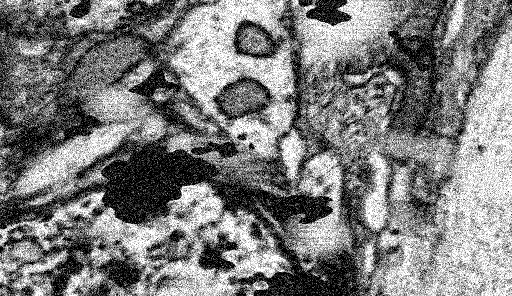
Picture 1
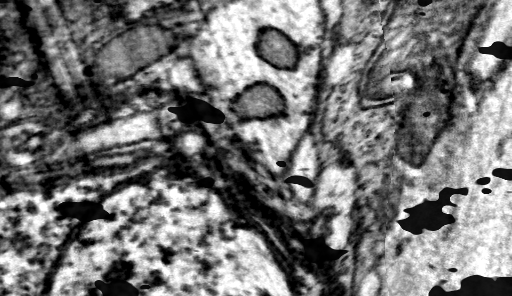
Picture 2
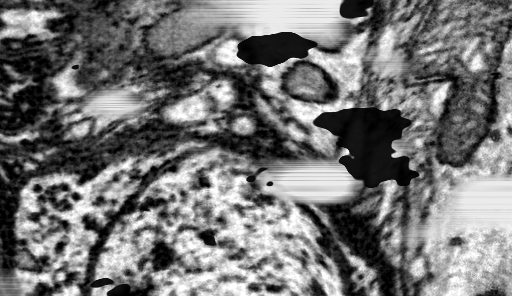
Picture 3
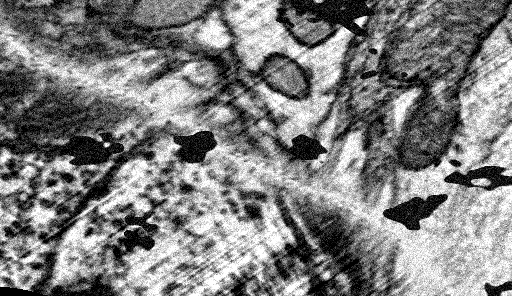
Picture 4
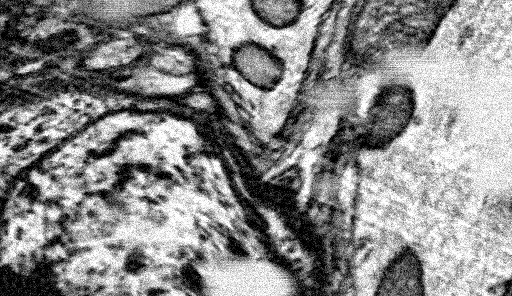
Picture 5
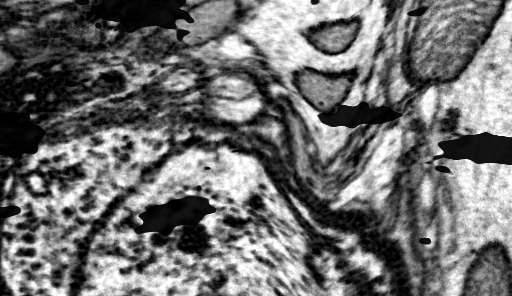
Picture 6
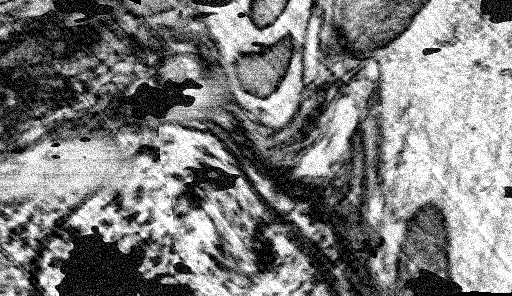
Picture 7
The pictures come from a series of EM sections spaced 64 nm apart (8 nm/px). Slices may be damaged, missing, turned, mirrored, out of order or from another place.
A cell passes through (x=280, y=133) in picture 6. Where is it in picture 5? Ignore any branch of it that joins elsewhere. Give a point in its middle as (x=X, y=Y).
(x=199, y=101)

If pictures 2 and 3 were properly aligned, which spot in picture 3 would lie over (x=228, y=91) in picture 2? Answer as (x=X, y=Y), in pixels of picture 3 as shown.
(x=269, y=76)

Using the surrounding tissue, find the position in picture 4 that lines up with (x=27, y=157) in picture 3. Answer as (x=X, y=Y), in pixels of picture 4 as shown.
(x=4, y=131)

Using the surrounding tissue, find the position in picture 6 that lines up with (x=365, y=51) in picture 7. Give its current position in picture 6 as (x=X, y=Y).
(x=430, y=78)

